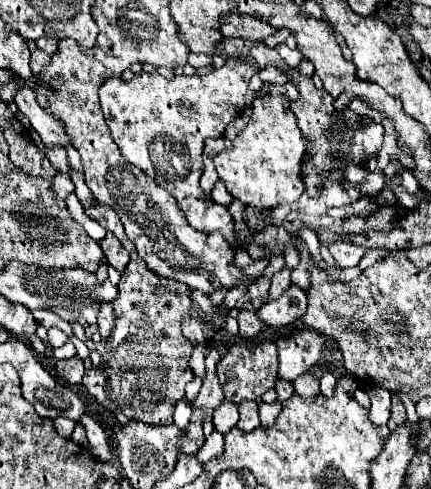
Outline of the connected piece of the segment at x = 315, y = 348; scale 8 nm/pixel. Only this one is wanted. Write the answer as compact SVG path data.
M300 330L288 338L280 338L278 340L278 356L280 356L278 376L292 382L296 376L320 364L324 350L326 350L326 344L322 334L312 330Z

